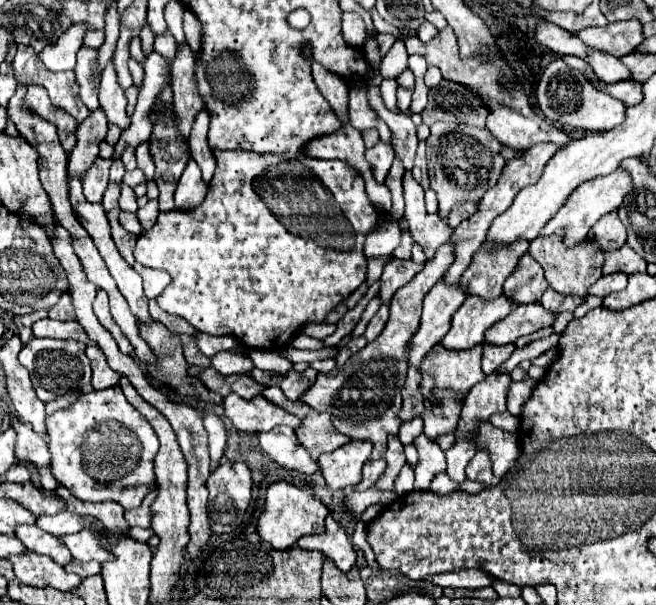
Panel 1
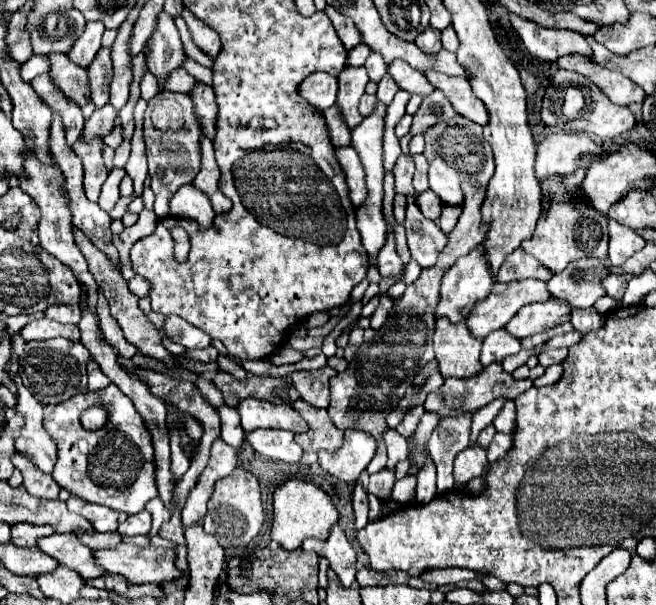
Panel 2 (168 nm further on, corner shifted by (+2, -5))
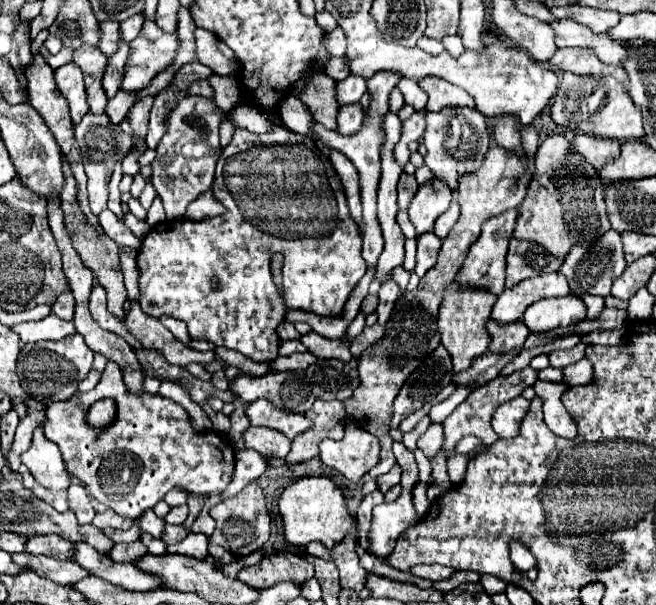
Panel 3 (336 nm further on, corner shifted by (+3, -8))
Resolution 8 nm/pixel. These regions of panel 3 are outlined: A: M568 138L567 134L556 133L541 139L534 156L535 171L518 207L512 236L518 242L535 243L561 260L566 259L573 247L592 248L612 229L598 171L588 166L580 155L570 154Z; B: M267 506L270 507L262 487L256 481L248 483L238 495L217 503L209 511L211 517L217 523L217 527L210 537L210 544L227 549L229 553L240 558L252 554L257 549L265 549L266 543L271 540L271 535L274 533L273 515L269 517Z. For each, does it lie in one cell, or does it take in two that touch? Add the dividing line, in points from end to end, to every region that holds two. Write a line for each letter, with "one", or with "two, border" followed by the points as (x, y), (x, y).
A: one
B: one

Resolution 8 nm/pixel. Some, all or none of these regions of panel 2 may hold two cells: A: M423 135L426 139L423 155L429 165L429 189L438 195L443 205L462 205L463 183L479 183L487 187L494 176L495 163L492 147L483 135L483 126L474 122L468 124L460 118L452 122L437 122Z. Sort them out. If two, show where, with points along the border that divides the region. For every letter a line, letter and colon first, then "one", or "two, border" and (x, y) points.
A: one

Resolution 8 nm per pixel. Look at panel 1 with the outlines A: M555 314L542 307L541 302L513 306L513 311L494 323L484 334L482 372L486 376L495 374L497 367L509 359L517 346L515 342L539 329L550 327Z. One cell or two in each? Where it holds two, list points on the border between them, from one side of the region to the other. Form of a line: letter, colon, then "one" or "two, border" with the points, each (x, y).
A: two, border (514, 343), (508, 342), (497, 345), (486, 342), (483, 344)

